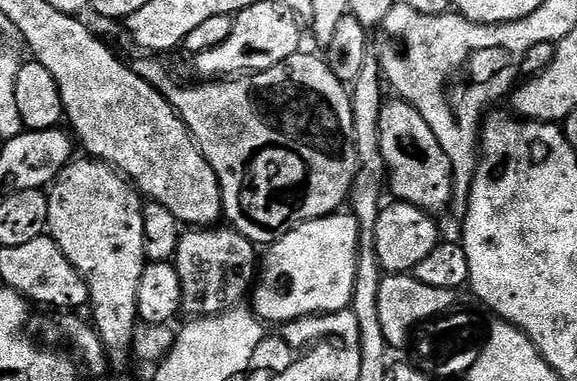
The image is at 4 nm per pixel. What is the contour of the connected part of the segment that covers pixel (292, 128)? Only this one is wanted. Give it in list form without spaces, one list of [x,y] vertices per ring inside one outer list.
[[[301,51],[290,55],[290,59],[282,59],[269,69],[263,69],[257,73],[241,75],[231,79],[204,79],[200,85],[179,85],[172,69],[167,65],[165,58],[160,55],[140,55],[137,61],[131,62],[134,72],[146,83],[150,83],[166,100],[176,109],[176,114],[184,120],[184,126],[192,133],[196,145],[202,151],[202,155],[214,167],[214,175],[218,175],[218,183],[222,191],[222,203],[224,204],[224,217],[231,228],[236,229],[246,239],[250,239],[257,247],[269,247],[280,237],[290,231],[294,231],[300,224],[310,220],[317,220],[320,217],[330,216],[333,213],[343,210],[346,202],[352,195],[352,184],[356,182],[356,148],[354,147],[354,115],[352,114],[352,99],[350,89],[345,82],[330,71],[327,60],[323,56],[315,57],[312,53]]]

